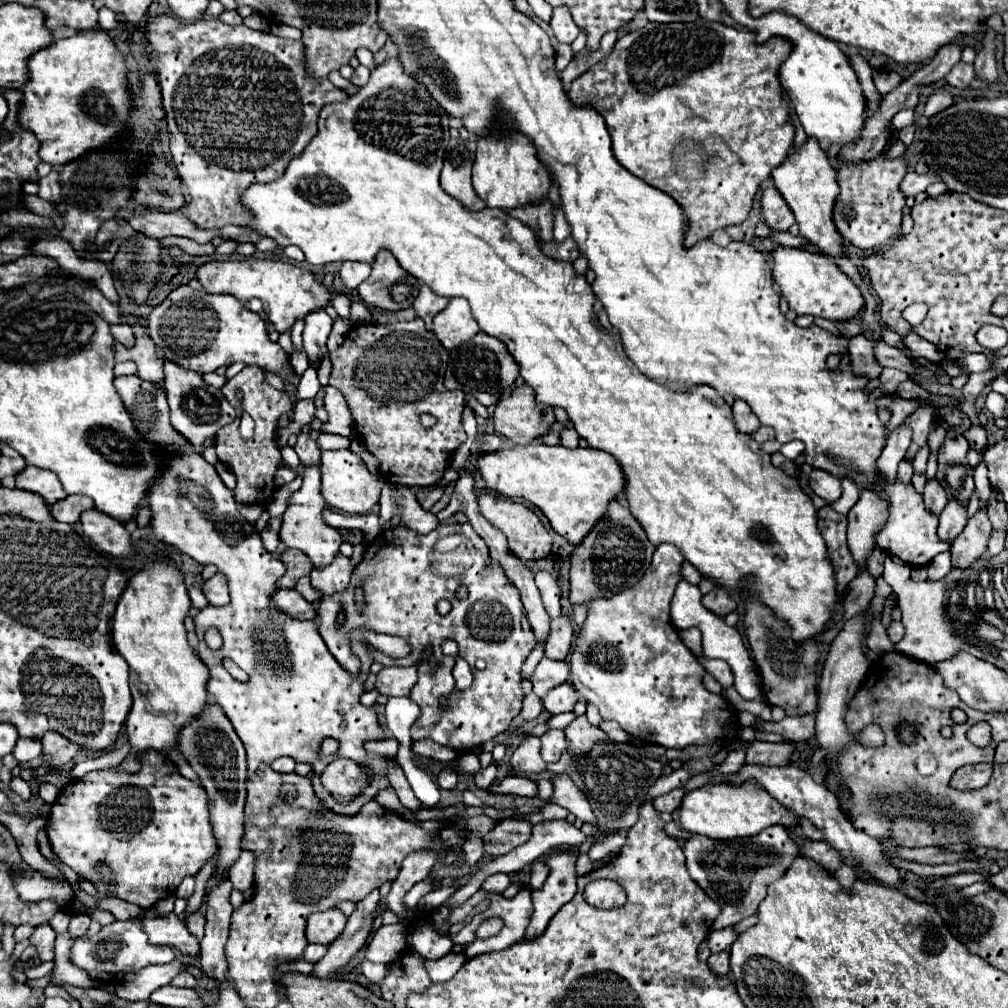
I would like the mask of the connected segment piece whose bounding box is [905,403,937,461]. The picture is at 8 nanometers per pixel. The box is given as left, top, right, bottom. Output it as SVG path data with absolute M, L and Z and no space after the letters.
M925 403L921 407L917 407L907 419L905 419L905 425L913 431L913 439L911 439L911 447L905 455L907 461L913 461L917 451L927 443L927 435L929 435L929 427L933 425L937 417L937 407L933 407L931 403Z

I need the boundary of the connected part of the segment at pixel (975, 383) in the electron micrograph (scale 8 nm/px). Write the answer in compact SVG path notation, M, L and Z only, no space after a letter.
M971 373L967 385L963 387L963 401L961 401L961 411L969 417L971 413L977 413L973 407L973 401L977 395L983 393L983 389L991 383L991 373Z

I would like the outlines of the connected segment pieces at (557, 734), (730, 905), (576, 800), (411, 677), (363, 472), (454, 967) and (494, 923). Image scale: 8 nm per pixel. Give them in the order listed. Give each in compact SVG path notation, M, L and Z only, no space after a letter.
M551 729L551 731L541 735L541 757L543 757L545 763L559 761L559 757L561 757L565 747L567 747L567 741L565 741L565 733L563 731Z
M771 825L753 837L739 837L733 841L715 841L695 833L683 841L689 875L721 905L721 915L715 919L711 929L725 929L749 915L755 915L759 903L767 895L767 885L779 879L799 855L797 843L783 829L783 825Z
M567 775L555 777L553 787L555 787L555 799L551 799L551 803L565 807L569 813L573 813L583 823L597 825L597 817L587 801L587 797L583 795L583 791L577 789L577 785L571 779L567 779Z
M418 665L410 667L385 667L377 673L375 689L385 695L409 695L411 687L417 683Z
M337 449L337 451L321 451L321 493L333 509L339 509L347 515L361 515L371 511L377 501L383 487L383 479L379 475L369 473L363 459L355 455L351 449Z
M447 953L441 959L435 959L435 961L425 959L423 963L425 963L425 969L427 969L431 981L443 983L443 981L449 981L463 967L465 961L467 961L465 953Z
M491 917L491 919L487 919L487 921L481 923L481 927L477 929L477 937L479 937L479 939L487 939L487 937L497 935L501 929L503 929L503 919Z

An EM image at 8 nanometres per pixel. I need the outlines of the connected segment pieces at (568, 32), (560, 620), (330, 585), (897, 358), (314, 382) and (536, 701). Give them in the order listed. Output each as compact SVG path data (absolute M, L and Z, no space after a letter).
M567 5L555 7L549 23L551 23L553 33L559 39L559 43L573 43L575 37L579 35L579 27L575 25L575 21L573 21L571 11L569 11Z
M561 615L551 619L551 631L545 643L545 657L549 659L567 659L573 645L573 627L569 617Z
M337 555L335 563L331 563L331 567L325 569L313 569L311 571L311 585L321 591L323 595L333 595L343 591L353 575L355 565L351 563L349 557L345 555Z
M883 339L875 341L873 349L875 349L875 359L877 359L877 363L881 367L895 367L895 369L901 369L901 371L905 371L909 375L917 373L915 365L909 361L909 357L901 349L887 345Z
M315 363L309 365L309 369L301 375L301 381L297 385L297 399L309 399L309 397L315 397L321 389L319 385L319 379L317 379L317 371L315 371Z
M535 693L525 695L525 699L523 699L523 709L521 709L519 717L521 717L523 721L533 721L533 719L537 719L541 713L543 713L541 699L539 699Z

